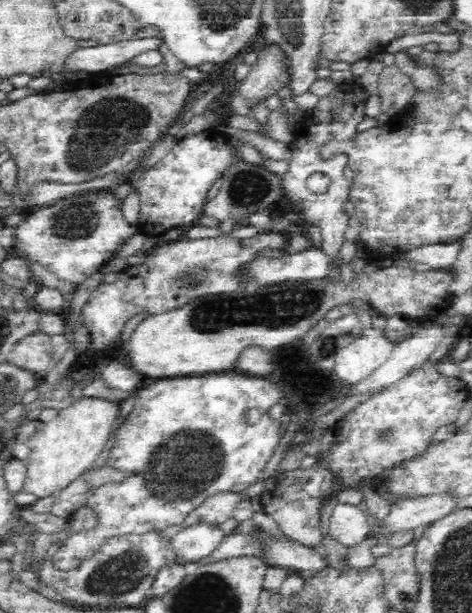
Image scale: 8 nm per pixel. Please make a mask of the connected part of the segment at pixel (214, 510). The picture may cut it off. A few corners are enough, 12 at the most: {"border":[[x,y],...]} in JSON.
{"border":[[236,489],[215,491],[187,514],[181,526],[205,520],[221,524],[238,502]]}

